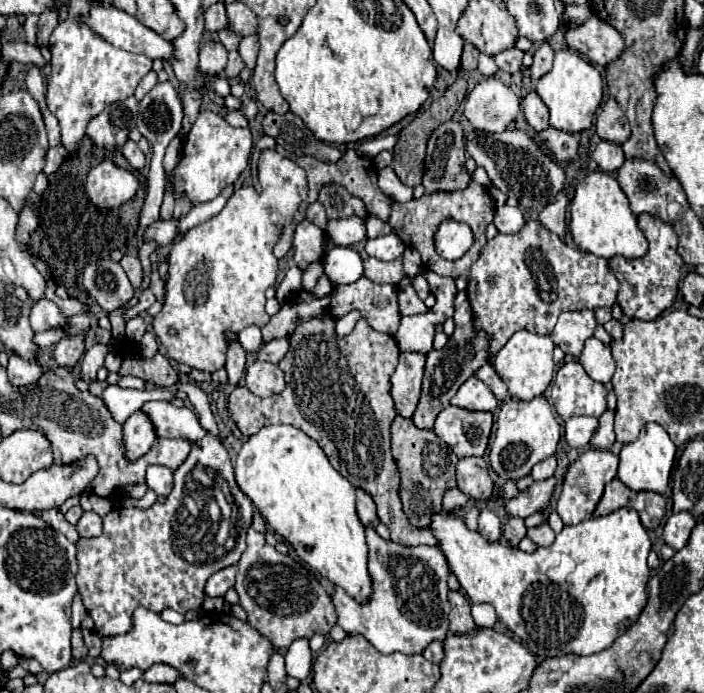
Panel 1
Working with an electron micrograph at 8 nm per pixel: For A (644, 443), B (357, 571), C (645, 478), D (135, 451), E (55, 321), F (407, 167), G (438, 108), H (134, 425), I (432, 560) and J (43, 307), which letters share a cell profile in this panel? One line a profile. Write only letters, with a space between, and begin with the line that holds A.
A C
B
D H
E J
F G
I

